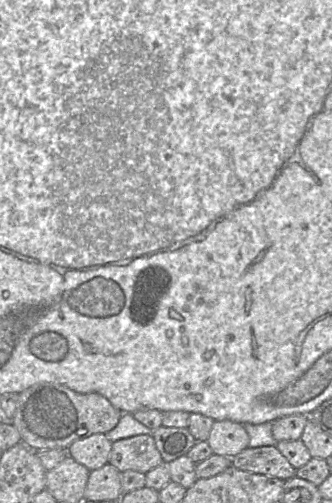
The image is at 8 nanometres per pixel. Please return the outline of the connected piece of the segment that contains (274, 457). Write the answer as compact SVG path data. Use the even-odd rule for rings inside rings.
M274 446L247 447L232 458L234 467L252 473L287 480L296 475L296 469Z

